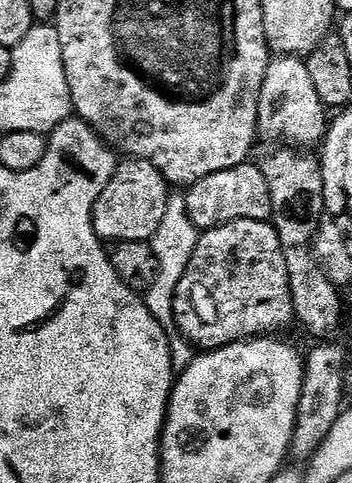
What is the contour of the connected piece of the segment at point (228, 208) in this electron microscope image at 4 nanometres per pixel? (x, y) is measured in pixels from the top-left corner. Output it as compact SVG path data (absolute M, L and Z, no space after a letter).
M251 164L205 176L186 191L185 199L189 220L199 232L233 221L264 221L273 210L268 199L268 181L263 177L262 169L254 170Z

